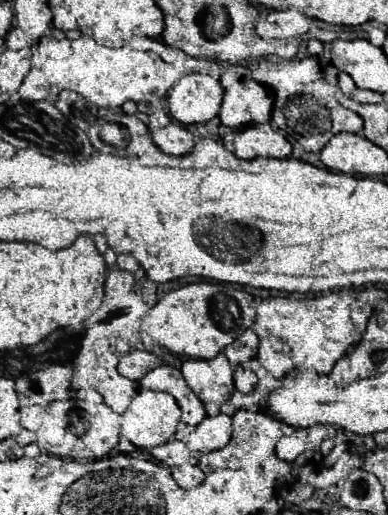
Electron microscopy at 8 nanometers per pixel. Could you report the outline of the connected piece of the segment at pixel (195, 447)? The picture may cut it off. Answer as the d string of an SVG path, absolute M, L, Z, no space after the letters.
M218 413L214 417L204 417L196 427L182 425L176 433L180 441L188 447L190 453L208 453L224 447L232 435L232 417L226 413Z

